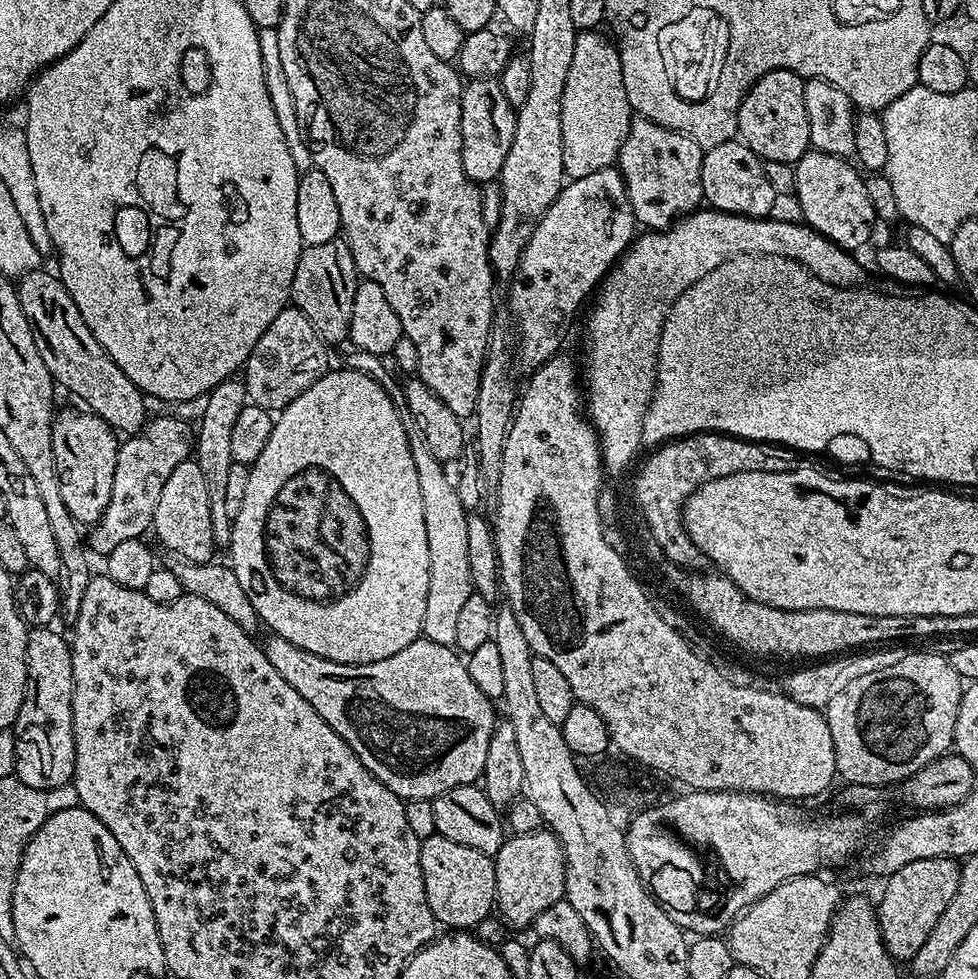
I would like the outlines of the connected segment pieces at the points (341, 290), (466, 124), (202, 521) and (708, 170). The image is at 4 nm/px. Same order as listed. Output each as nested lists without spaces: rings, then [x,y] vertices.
[[[343,238],[321,242],[318,246],[301,247],[290,300],[294,307],[306,314],[306,318],[310,318],[314,330],[325,345],[333,346],[348,340],[357,283],[356,263],[350,254],[350,246]]]
[[[472,78],[464,84],[464,92],[460,95],[462,118],[462,166],[473,184],[485,186],[493,183],[502,170],[502,162],[506,162],[506,154],[510,154],[510,142],[514,142],[514,126],[516,125],[516,109],[502,94],[500,81],[496,78]]]
[[[194,458],[178,462],[170,478],[166,478],[166,486],[162,486],[162,498],[158,498],[158,510],[154,510],[152,519],[154,533],[168,552],[190,562],[207,564],[218,552],[210,522],[210,498],[206,494],[206,477],[202,475],[202,469]]]
[[[736,138],[707,149],[702,158],[700,183],[707,207],[739,216],[771,217],[772,207],[778,203],[778,197],[774,186],[770,186],[770,178],[766,178],[764,165],[765,161],[756,156],[754,150]]]

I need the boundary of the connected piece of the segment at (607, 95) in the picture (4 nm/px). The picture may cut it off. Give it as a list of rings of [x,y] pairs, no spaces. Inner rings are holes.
[[[596,36],[592,40],[592,76],[573,74],[566,78],[562,98],[562,158],[565,177],[574,180],[617,163],[620,147],[634,119],[622,86],[620,52],[605,36]]]

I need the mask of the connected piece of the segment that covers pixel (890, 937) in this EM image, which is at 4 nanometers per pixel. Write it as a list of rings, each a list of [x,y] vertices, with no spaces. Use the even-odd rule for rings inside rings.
[[[951,856],[944,858],[918,858],[918,862],[910,862],[902,866],[895,874],[887,877],[884,893],[878,900],[880,929],[886,950],[897,962],[910,962],[918,950],[922,950],[926,938],[930,938],[930,930],[938,926],[938,918],[942,918],[942,910],[950,906],[950,898],[954,898],[954,890],[958,890],[961,865]]]

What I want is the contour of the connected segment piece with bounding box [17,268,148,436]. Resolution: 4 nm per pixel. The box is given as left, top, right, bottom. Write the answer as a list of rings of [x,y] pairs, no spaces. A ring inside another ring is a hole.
[[[39,268],[17,283],[19,302],[34,334],[35,346],[53,381],[80,398],[89,411],[102,418],[117,433],[139,435],[148,421],[147,399],[140,388],[122,373],[122,368],[93,336],[77,304],[57,275]]]

